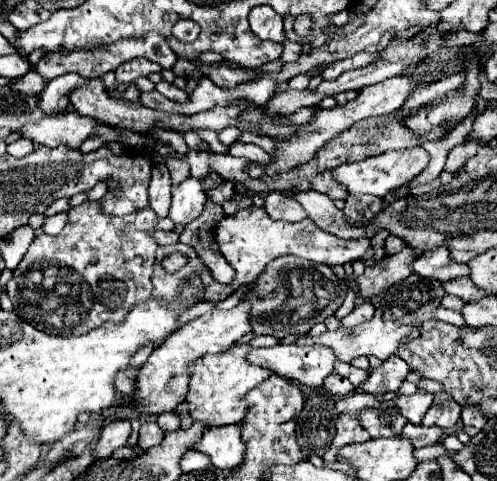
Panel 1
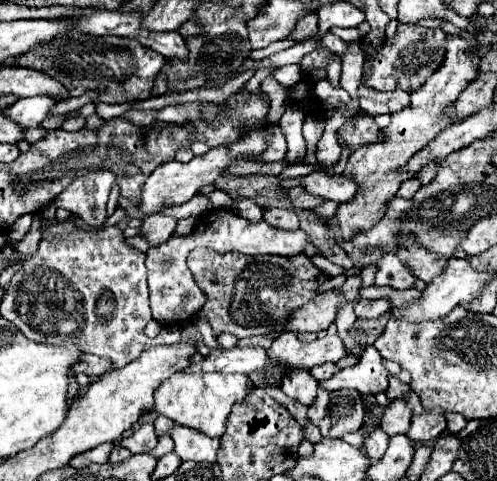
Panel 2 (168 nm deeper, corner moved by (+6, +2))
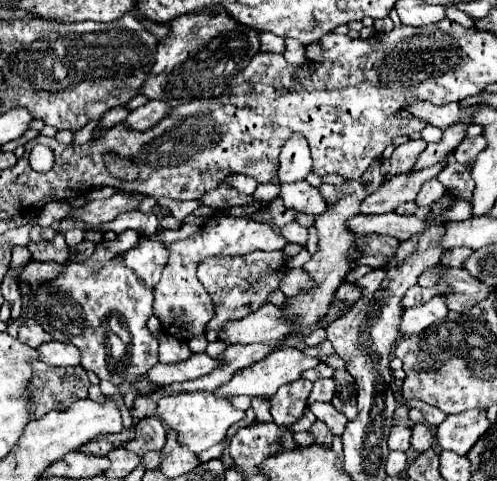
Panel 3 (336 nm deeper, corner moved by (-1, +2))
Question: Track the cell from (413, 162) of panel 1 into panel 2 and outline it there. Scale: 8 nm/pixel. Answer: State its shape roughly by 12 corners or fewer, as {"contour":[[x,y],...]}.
{"contour":[[319,171],[301,185],[313,197],[351,201],[359,189],[349,177]]}

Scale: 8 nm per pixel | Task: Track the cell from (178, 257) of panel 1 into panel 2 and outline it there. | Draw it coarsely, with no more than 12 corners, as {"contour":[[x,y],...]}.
{"contour":[[193,249],[213,335],[279,329],[325,281],[307,255]]}

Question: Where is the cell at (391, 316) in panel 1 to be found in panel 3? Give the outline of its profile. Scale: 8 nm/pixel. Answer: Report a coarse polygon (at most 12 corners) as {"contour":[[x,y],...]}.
{"contour":[[280,347],[216,389],[272,397],[280,385],[322,363],[296,347]]}

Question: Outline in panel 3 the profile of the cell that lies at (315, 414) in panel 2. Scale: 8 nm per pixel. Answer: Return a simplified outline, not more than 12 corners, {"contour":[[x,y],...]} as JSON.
{"contour":[[322,421],[312,425],[314,443],[332,445],[332,431]]}

